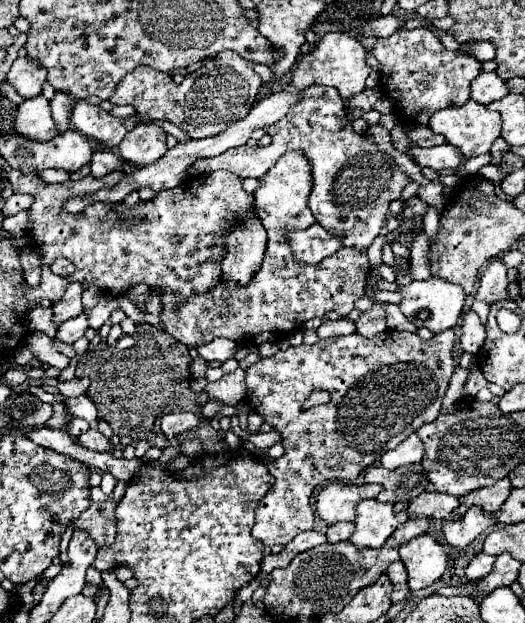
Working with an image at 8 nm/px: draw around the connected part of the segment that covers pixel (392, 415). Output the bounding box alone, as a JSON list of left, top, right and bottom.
[247,330,455,546]

